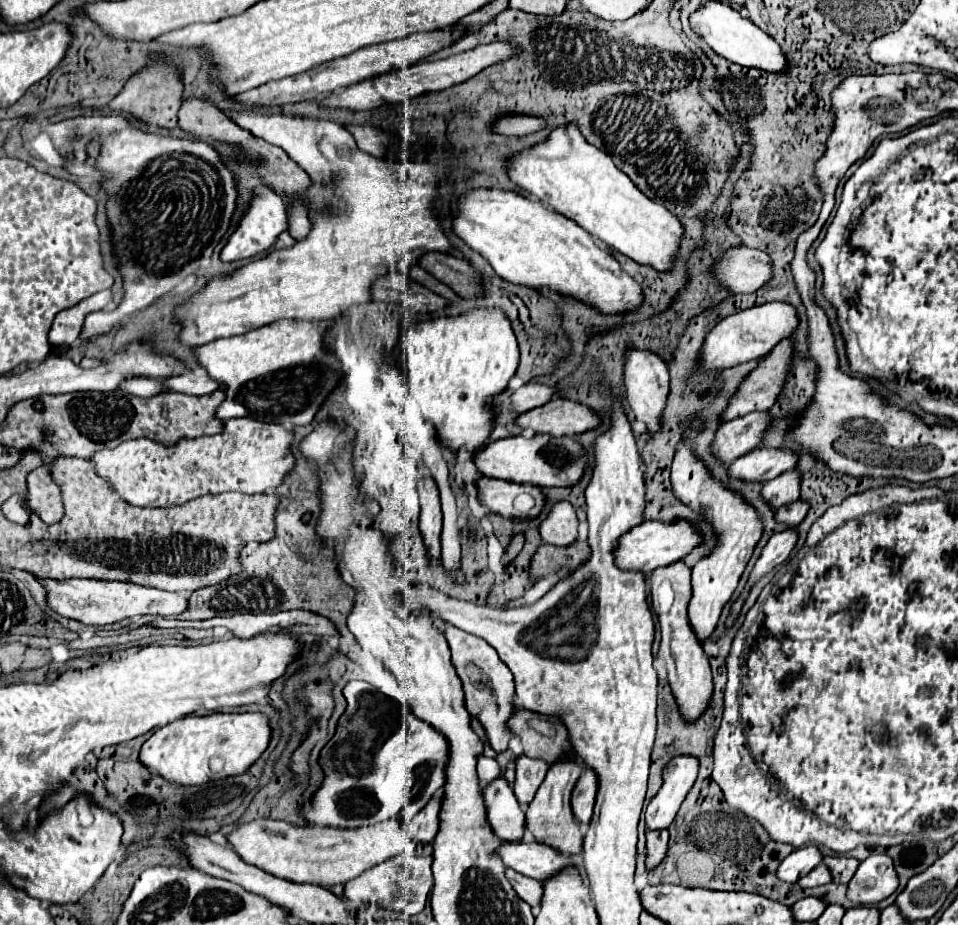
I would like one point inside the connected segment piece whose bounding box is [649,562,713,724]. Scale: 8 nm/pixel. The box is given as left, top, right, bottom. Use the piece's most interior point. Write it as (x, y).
(688, 674)

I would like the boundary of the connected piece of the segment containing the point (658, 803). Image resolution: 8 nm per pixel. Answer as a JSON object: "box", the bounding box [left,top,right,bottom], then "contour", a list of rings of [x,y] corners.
{"box":[645,756,697,830],"contour":[[[675,756],[663,774],[663,786],[645,810],[647,830],[665,830],[673,822],[681,802],[691,790],[697,776],[697,760],[693,756]]]}

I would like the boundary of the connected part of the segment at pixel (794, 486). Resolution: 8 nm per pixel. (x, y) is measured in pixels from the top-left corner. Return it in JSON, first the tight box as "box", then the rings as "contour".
{"box":[763,472,799,508],"contour":[[[783,472],[783,476],[773,478],[763,486],[763,498],[773,506],[781,508],[789,502],[799,500],[799,472]]]}

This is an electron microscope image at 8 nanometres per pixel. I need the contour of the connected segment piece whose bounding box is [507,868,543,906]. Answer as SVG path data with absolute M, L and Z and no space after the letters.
M507 868L507 878L509 878L511 886L515 888L515 892L519 894L519 898L523 898L531 906L539 906L539 900L543 896L543 882L527 878L511 868Z

